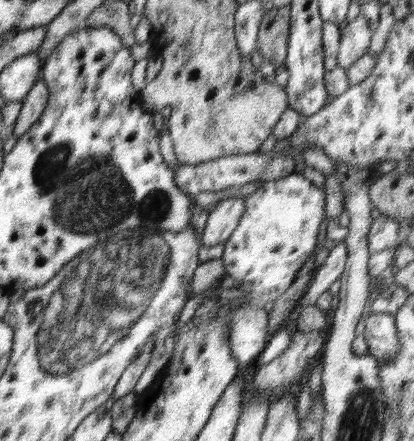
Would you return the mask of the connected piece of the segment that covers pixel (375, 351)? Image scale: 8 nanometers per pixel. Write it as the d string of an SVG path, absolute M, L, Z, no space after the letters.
M372 314L366 322L364 338L369 347L369 355L378 360L393 358L398 353L398 338L394 316Z

